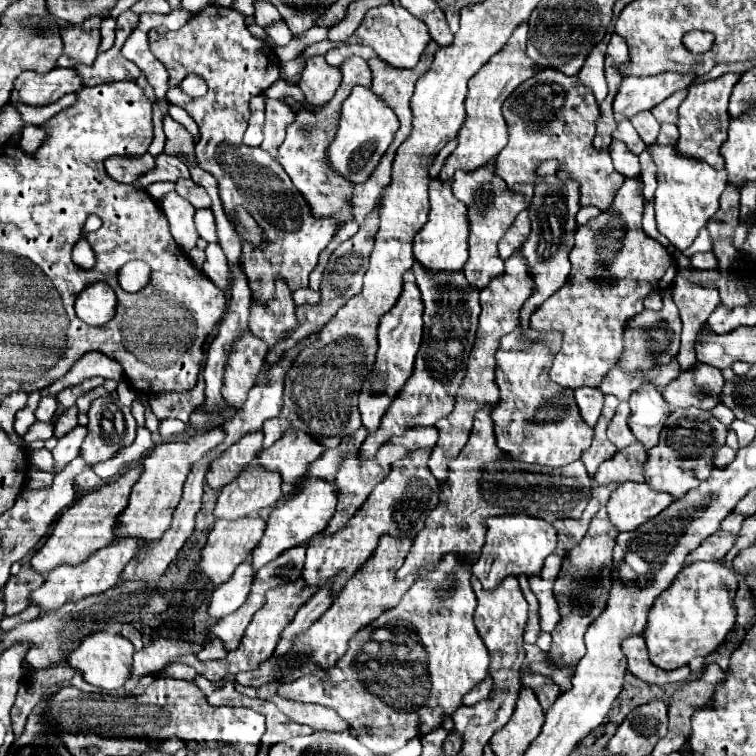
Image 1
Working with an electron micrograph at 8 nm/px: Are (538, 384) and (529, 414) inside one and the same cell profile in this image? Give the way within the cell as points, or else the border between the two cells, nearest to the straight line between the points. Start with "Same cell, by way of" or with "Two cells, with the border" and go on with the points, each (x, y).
Same cell, by way of (535, 399)

